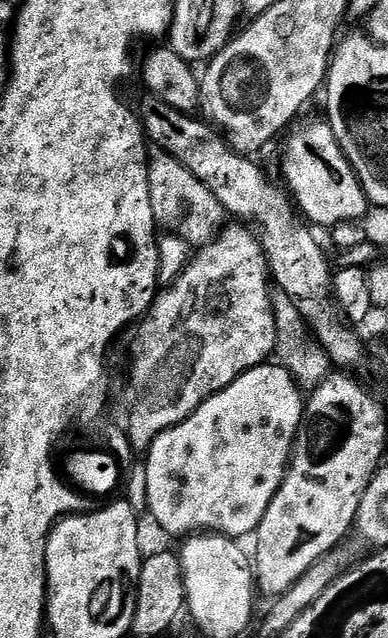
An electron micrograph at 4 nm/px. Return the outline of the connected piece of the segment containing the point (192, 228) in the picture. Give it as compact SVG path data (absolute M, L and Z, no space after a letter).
M155 150L149 157L148 192L154 223L184 238L192 247L204 247L220 233L226 210L213 192L172 155Z

